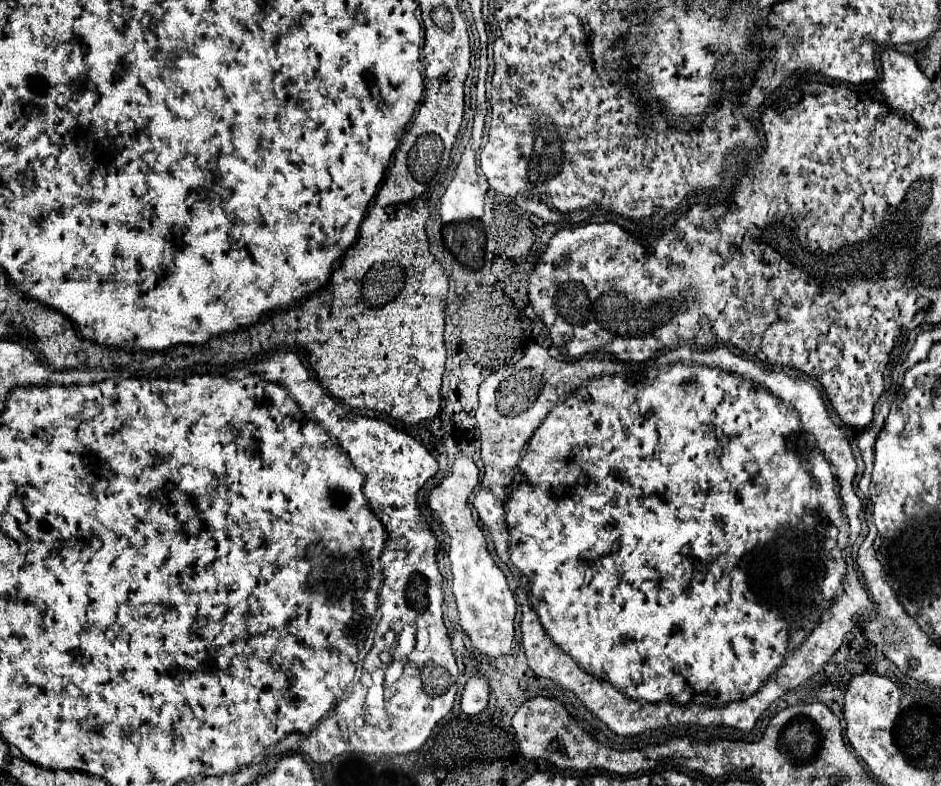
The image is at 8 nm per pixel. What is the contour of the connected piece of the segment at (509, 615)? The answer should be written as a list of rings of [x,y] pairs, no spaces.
[[[462,456],[454,462],[454,472],[450,478],[444,478],[438,488],[430,492],[430,508],[440,516],[442,526],[450,534],[450,562],[454,574],[454,596],[460,612],[460,626],[470,636],[472,644],[488,656],[504,656],[510,652],[514,642],[514,616],[516,616],[516,600],[512,590],[508,588],[504,572],[496,566],[494,558],[486,548],[486,538],[482,528],[472,520],[472,510],[468,506],[468,498],[478,484],[478,468],[476,464]]]

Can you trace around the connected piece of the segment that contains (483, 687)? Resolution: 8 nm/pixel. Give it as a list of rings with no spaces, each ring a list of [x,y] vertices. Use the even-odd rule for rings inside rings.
[[[472,674],[472,676],[466,680],[466,686],[464,686],[462,696],[460,696],[462,712],[468,714],[468,716],[480,714],[480,712],[486,708],[488,698],[490,698],[488,680],[486,680],[484,676],[480,676],[480,674]]]

